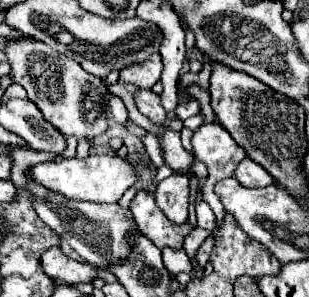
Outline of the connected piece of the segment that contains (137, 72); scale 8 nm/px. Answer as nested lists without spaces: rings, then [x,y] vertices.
[[[159,54],[149,56],[149,60],[141,64],[133,64],[133,68],[121,68],[121,80],[125,84],[133,84],[135,88],[151,88],[163,70],[163,62]]]

